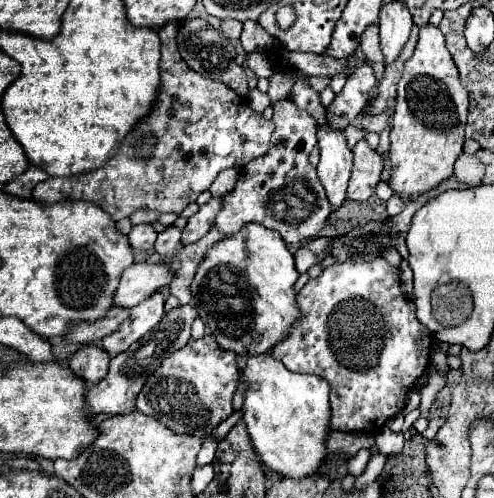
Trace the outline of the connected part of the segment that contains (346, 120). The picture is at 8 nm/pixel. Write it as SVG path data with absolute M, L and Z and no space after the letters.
M371 65L357 67L357 71L347 77L341 95L327 107L327 121L331 121L331 127L349 127L365 111L367 103L371 101L371 93L375 91L375 85L377 79Z

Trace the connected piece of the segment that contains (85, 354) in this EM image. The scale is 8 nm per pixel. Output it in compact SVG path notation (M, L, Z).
M83 345L71 359L69 359L69 367L73 369L73 373L87 381L89 385L99 383L109 369L109 355L97 347L97 345Z

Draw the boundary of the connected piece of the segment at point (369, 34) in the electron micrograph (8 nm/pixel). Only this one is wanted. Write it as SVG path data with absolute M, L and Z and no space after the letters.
M373 23L373 25L369 25L367 27L367 31L361 35L361 51L365 53L365 57L373 63L373 65L377 65L377 63L383 63L385 59L383 59L383 51L381 51L381 47L379 47L379 27L377 27L377 23Z

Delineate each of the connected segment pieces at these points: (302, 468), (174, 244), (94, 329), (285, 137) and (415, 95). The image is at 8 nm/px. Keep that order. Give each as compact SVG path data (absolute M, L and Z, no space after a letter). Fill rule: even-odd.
M267 355L247 357L247 365L241 371L247 383L243 421L253 439L255 451L261 461L285 477L301 481L319 473L327 463L325 441L331 435L331 409L329 409L329 383L317 375L293 373L283 363Z
M175 225L169 227L167 231L159 233L157 237L157 243L155 243L155 253L163 255L167 263L171 263L171 257L173 253L181 247L181 229L177 229Z
M115 307L107 313L105 319L99 319L97 323L79 323L71 329L67 339L71 343L99 343L103 337L115 333L119 329L119 323L127 319L129 309L127 307Z
M291 97L275 101L273 119L277 129L273 133L269 153L241 169L235 189L223 197L223 209L217 215L215 225L221 233L235 235L235 231L241 231L243 225L259 223L277 231L287 245L293 245L317 237L331 213L331 205L325 189L319 185L315 167L309 163L309 153L317 145L315 119L311 119L307 111L295 107Z
M423 25L419 31L417 47L411 55L411 59L405 61L405 71L401 75L401 81L397 85L397 105L393 113L393 125L391 125L391 189L399 195L415 197L421 195L433 187L437 187L441 181L451 177L453 163L463 151L465 141L465 121L467 121L467 87L461 85L459 69L455 67L455 61L451 59L451 53L445 47L443 33L435 25Z

